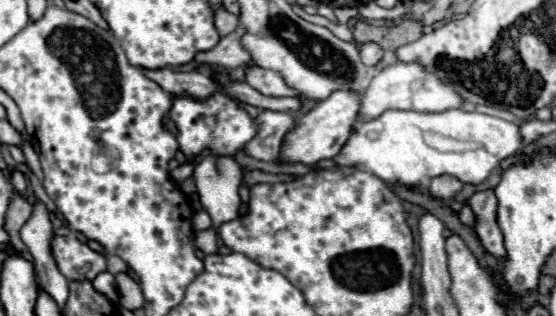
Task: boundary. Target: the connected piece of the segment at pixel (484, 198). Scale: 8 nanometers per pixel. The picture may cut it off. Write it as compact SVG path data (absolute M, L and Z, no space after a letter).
M482 191L482 193L474 193L468 199L468 207L472 209L476 223L474 223L474 231L478 233L484 249L488 253L492 253L494 257L504 257L504 245L502 245L502 231L498 227L496 221L496 195L494 191Z

